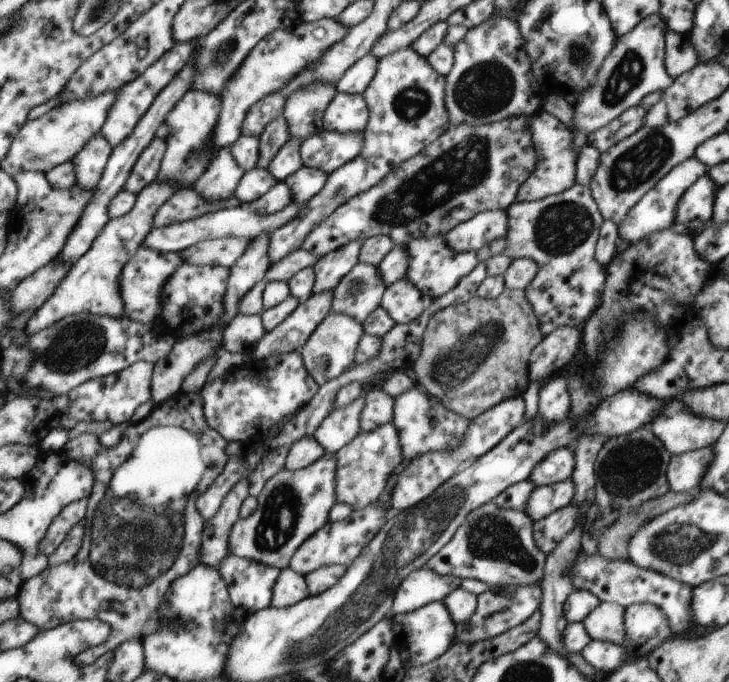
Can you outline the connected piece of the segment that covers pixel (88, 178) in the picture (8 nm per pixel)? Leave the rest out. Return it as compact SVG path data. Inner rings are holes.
M101 132L96 133L91 139L88 139L88 142L84 143L84 146L72 160L75 168L75 175L77 176L77 184L85 189L96 188L112 151L113 146L107 143L106 137L103 137Z

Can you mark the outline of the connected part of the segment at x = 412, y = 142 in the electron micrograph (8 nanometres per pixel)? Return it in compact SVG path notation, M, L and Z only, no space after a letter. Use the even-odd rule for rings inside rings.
M411 46L381 58L372 82L362 95L369 108L369 119L364 130L365 143L361 153L352 162L331 172L322 190L304 203L301 211L291 221L271 232L269 266L294 252L294 249L302 247L310 231L326 220L339 206L370 190L390 171L397 169L399 164L416 156L426 146L426 142L430 144L449 126L443 101L445 78L440 76L425 58L417 55Z

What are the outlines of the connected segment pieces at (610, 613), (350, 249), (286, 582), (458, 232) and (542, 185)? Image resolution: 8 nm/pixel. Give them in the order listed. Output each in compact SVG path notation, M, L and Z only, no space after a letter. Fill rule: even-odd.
M615 602L601 603L583 620L582 624L594 641L624 645L625 607Z
M354 241L335 251L318 258L313 269L315 281L311 290L311 296L321 292L333 291L338 283L359 262L359 252L362 241Z
M289 566L281 569L272 591L271 605L287 607L310 596L305 575L292 570Z
M505 209L484 211L455 226L445 239L456 251L477 251L494 239L505 238L509 224Z
M538 110L527 120L531 139L537 152L534 172L521 184L515 202L530 202L557 195L574 186L577 154L573 149L573 134L560 120L545 110Z

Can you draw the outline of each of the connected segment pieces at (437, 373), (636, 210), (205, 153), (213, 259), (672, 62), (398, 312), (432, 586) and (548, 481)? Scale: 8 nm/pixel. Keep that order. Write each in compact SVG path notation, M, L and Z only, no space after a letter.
M505 288L495 299L483 299L476 294L465 303L446 307L430 317L411 374L418 387L435 396L446 408L473 419L506 399L522 396L530 383L531 352L544 337L538 317L523 290Z
M690 157L677 164L670 172L663 176L646 194L627 212L626 218L618 225L618 232L624 244L635 243L645 239L648 235L658 234L661 230L670 229L677 215L677 202L681 196L700 178L707 174L709 168L696 157Z
M190 89L174 105L166 117L165 124L170 127L170 133L166 137L167 149L162 159L160 172L157 174L157 181L176 181L179 184L179 190L193 186L206 170L211 158L217 153L218 149L212 149L209 142L220 111L220 95L194 89Z
M226 237L199 242L181 250L178 254L184 263L230 268L243 255L251 240L242 237Z
M672 31L665 34L665 62L666 72L675 79L682 73L692 70L699 63L696 49L691 45L688 35L681 35Z
M402 278L385 288L381 307L396 323L408 324L424 312L427 302L408 278Z
M426 565L412 571L396 589L392 605L395 615L405 615L434 601L441 601L452 589L460 587L461 580L440 576Z
M562 447L546 455L544 460L533 468L528 480L531 480L536 487L561 483L571 478L574 467L573 448Z

